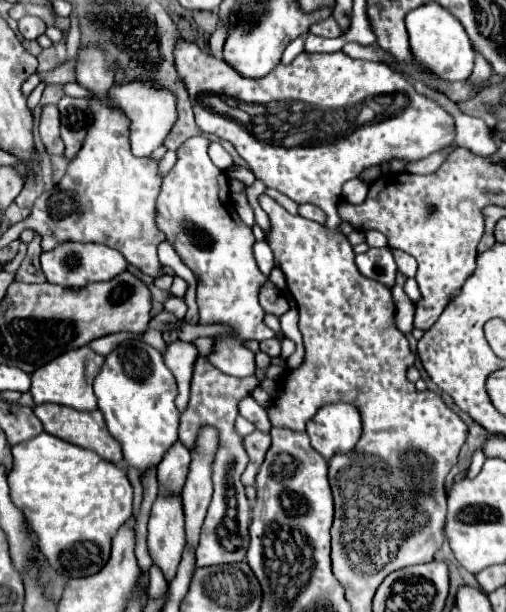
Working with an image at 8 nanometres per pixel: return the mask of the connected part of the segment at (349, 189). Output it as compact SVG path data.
M350 180L348 184L344 184L344 200L346 202L352 202L352 204L360 204L364 198L366 198L366 192L368 192L368 186L362 182L362 180Z

